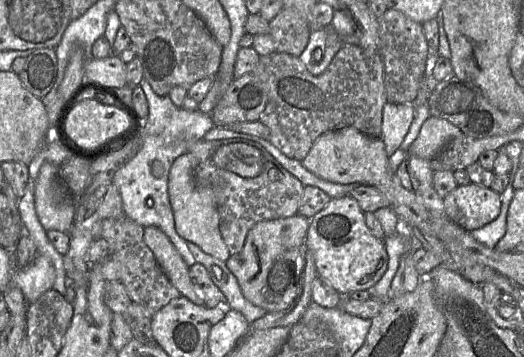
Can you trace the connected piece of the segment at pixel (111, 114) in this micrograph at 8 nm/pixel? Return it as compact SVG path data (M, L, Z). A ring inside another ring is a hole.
M85 99L69 113L65 129L78 145L98 149L111 139L128 132L134 125L135 118L129 110Z

